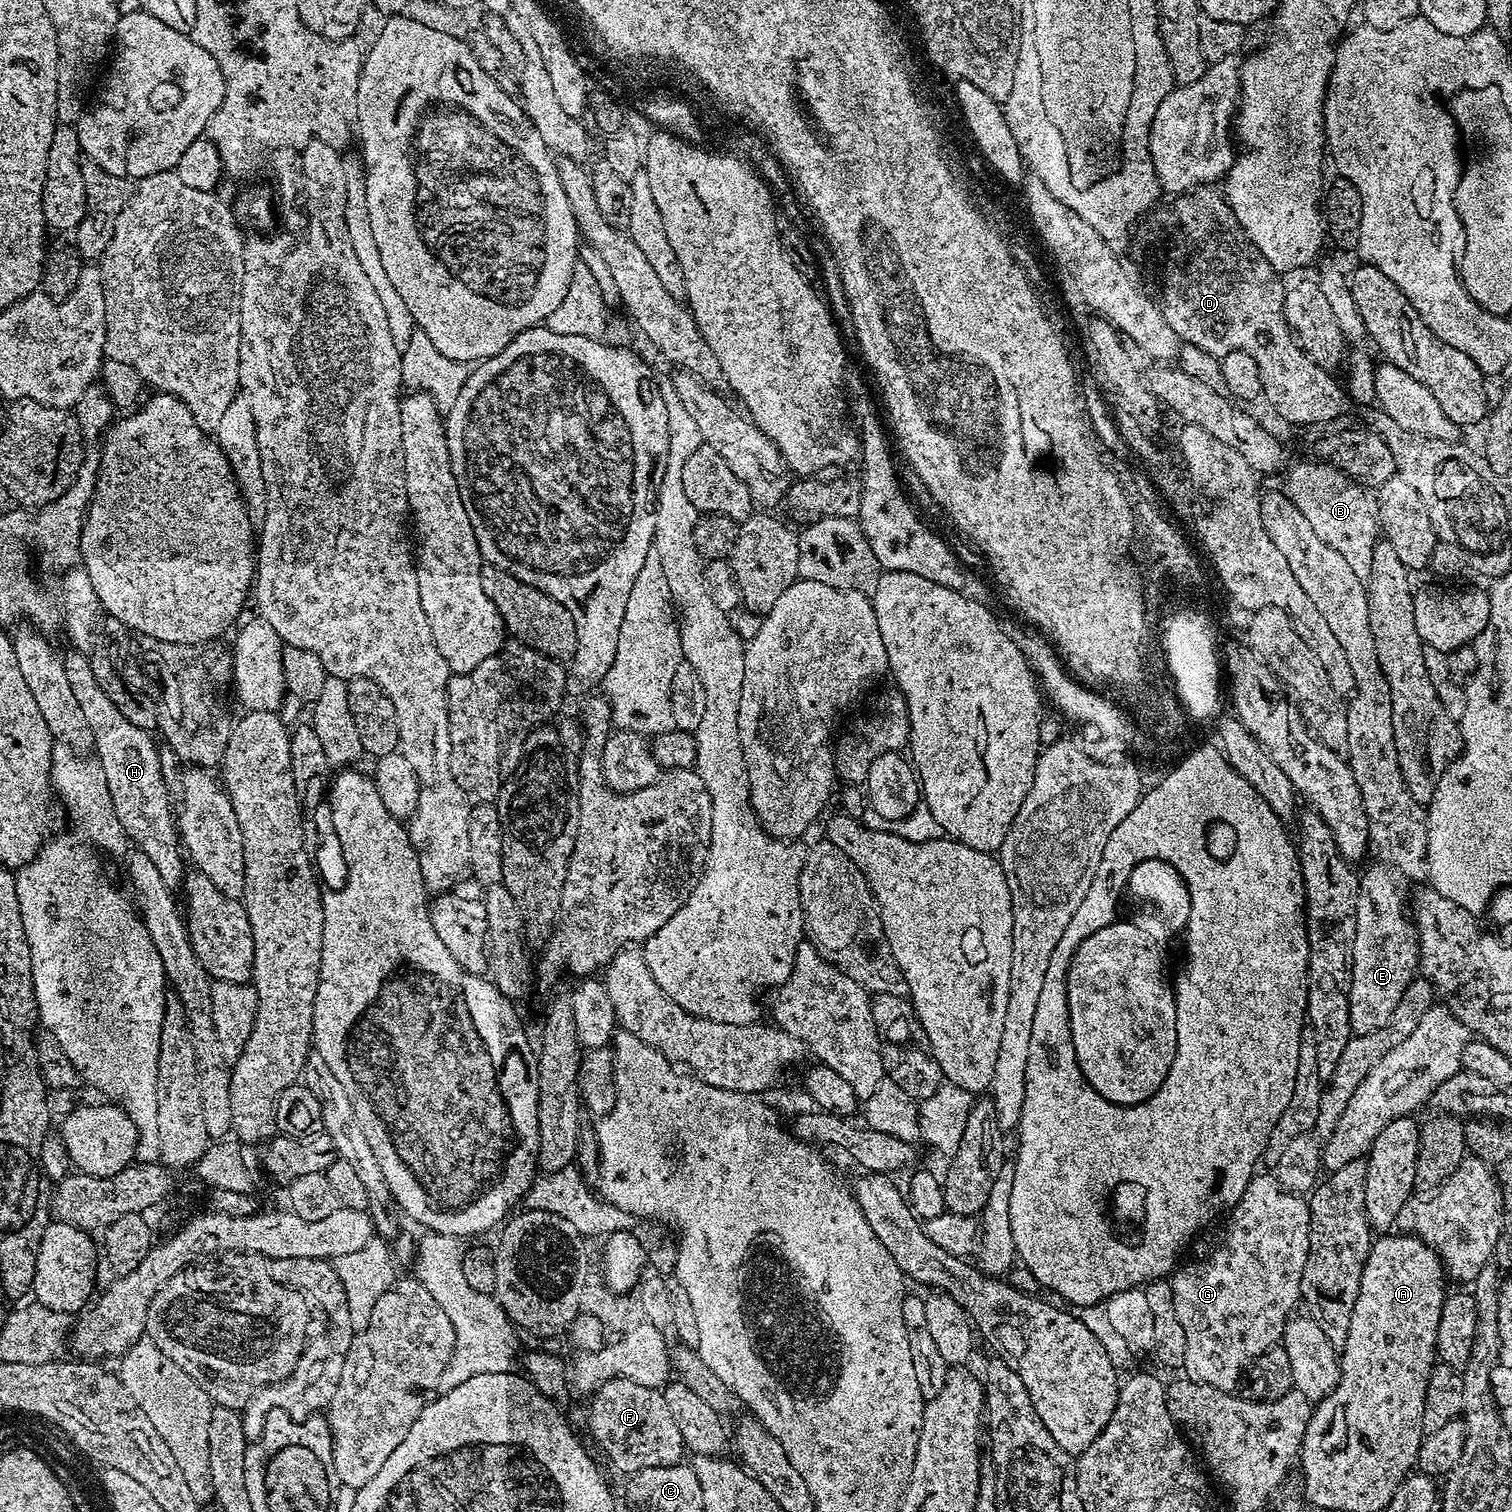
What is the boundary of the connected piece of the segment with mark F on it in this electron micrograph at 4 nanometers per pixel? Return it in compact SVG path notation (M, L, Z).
M607 1380L589 1400L588 1432L618 1471L631 1474L650 1466L674 1466L685 1459L682 1434L657 1389L638 1386L633 1380Z

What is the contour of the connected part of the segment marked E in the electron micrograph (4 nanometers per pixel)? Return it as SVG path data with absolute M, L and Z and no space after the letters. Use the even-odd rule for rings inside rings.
M1283 491L1263 493L1260 496L1260 513L1262 526L1266 534L1274 541L1274 546L1286 558L1290 570L1294 570L1294 578L1298 578L1298 586L1306 590L1310 602L1318 606L1318 614L1326 618L1326 626L1330 626L1334 638L1338 638L1338 646L1342 646L1342 654L1346 654L1346 662L1350 662L1350 670L1354 672L1356 687L1354 695L1347 701L1346 711L1348 721L1348 746L1346 759L1358 786L1358 794L1368 819L1368 846L1372 865L1359 877L1360 893L1356 907L1356 925L1354 926L1354 946L1352 947L1352 981L1350 982L1350 1022L1353 1033L1358 1036L1374 1034L1374 1030L1382 1030L1390 1022L1390 1014L1398 1006L1402 994L1406 994L1406 986L1417 975L1420 962L1420 948L1416 942L1416 925L1412 923L1411 915L1406 914L1410 904L1410 889L1426 876L1428 863L1428 814L1425 805L1419 804L1406 790L1402 770L1398 766L1398 750L1394 750L1394 718L1392 703L1388 700L1386 678L1378 662L1378 650L1374 646L1374 637L1370 630L1370 614L1368 613L1368 590L1365 581L1350 570L1350 565L1338 550L1330 550L1314 530L1310 530L1310 522L1302 518L1298 506L1288 500Z

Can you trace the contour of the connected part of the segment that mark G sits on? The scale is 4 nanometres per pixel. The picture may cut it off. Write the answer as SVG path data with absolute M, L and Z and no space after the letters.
M1256 1174L1222 1223L1224 1225L1212 1236L1212 1244L1201 1239L1201 1252L1194 1253L1188 1261L1185 1259L1171 1273L1170 1283L1174 1314L1186 1338L1183 1371L1187 1379L1228 1394L1239 1380L1241 1383L1242 1373L1253 1360L1281 1343L1284 1323L1293 1315L1292 1307L1301 1303L1300 1283L1308 1253L1310 1214L1303 1195L1284 1191L1275 1175Z

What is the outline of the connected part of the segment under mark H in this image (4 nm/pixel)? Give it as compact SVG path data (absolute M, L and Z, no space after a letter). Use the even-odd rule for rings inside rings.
M72 651L76 652L63 653L62 656L69 691L90 729L96 763L104 774L112 808L124 837L153 863L166 888L177 891L183 885L186 866L184 868L180 860L178 829L173 809L169 808L168 792L152 734L122 717L96 683L89 657L78 653L81 651Z

